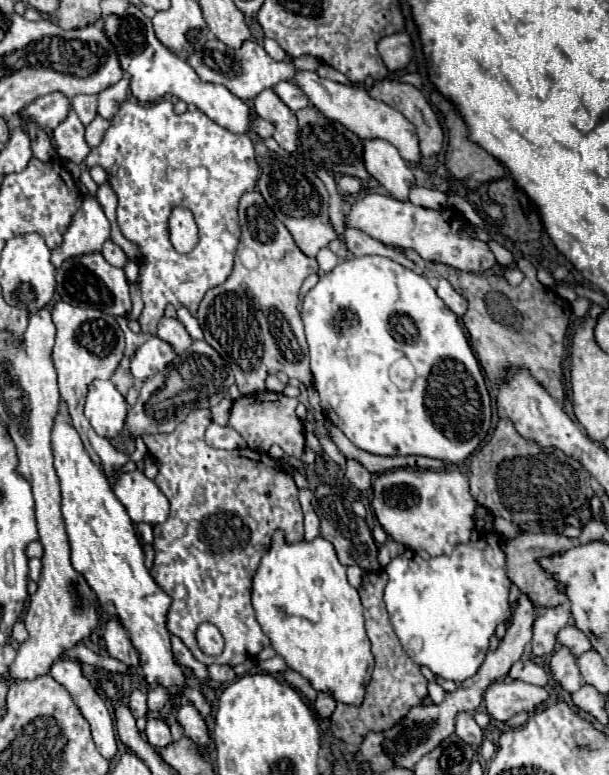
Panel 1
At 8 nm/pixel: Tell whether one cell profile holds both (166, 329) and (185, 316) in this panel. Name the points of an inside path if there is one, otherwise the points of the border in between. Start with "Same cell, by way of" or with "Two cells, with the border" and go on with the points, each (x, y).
Two cells, with the border (177, 318), (185, 325), (185, 328), (187, 329), (189, 336), (191, 336), (192, 338), (192, 341)

